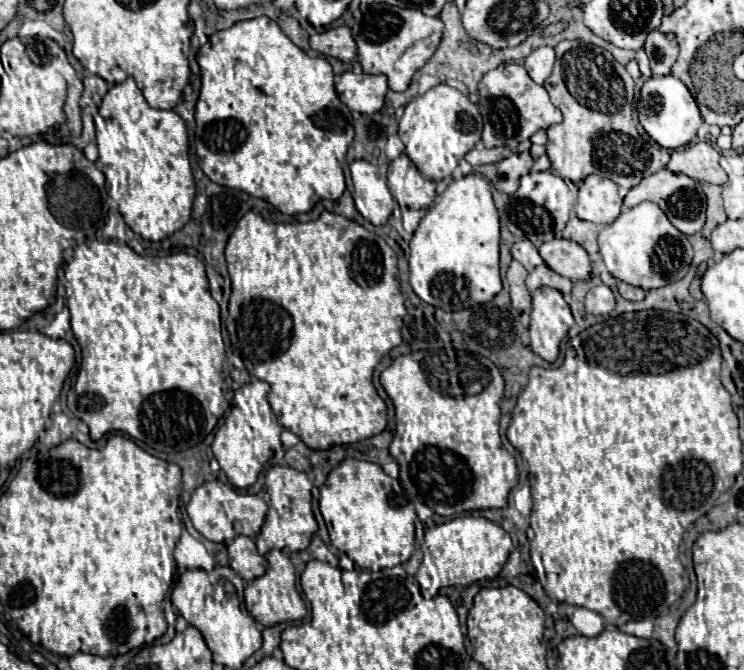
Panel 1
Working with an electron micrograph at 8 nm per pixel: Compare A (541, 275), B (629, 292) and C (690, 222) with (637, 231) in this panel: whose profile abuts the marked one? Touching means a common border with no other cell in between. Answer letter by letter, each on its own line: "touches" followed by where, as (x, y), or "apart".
A: apart
B: touches (633, 285)
C: touches (663, 213)

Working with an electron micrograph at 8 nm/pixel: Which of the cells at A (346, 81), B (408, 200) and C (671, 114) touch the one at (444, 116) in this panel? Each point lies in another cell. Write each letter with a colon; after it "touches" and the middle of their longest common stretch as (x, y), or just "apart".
A: apart
B: touches (418, 169)
C: apart

